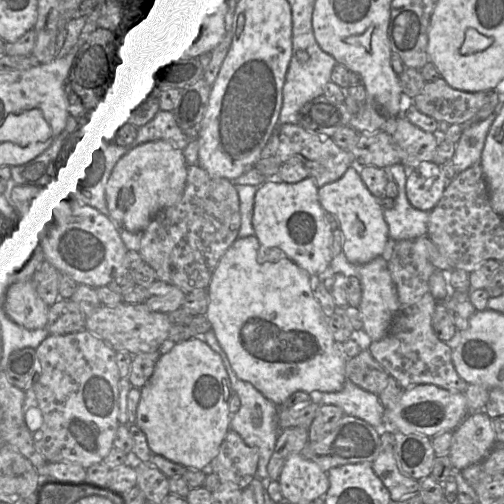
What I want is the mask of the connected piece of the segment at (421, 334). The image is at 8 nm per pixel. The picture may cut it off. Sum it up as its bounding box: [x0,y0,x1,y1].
[369,292,468,393]

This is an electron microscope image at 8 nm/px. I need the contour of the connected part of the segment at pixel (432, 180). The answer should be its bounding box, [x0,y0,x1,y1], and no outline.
[407,161,447,212]

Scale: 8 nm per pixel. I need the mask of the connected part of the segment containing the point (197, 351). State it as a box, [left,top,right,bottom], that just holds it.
[136,337,236,470]

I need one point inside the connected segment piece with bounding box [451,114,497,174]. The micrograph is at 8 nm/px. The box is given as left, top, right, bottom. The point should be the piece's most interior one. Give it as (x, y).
(468, 151)

